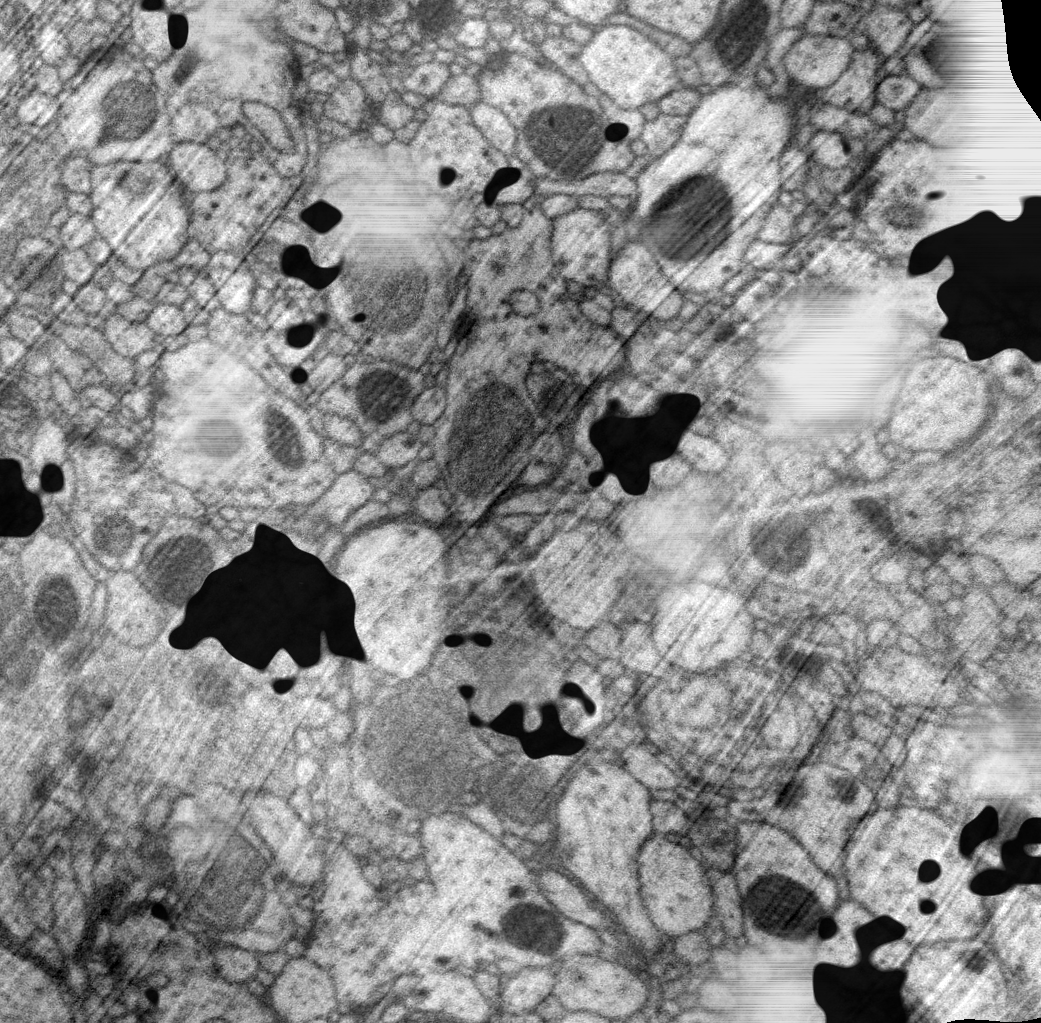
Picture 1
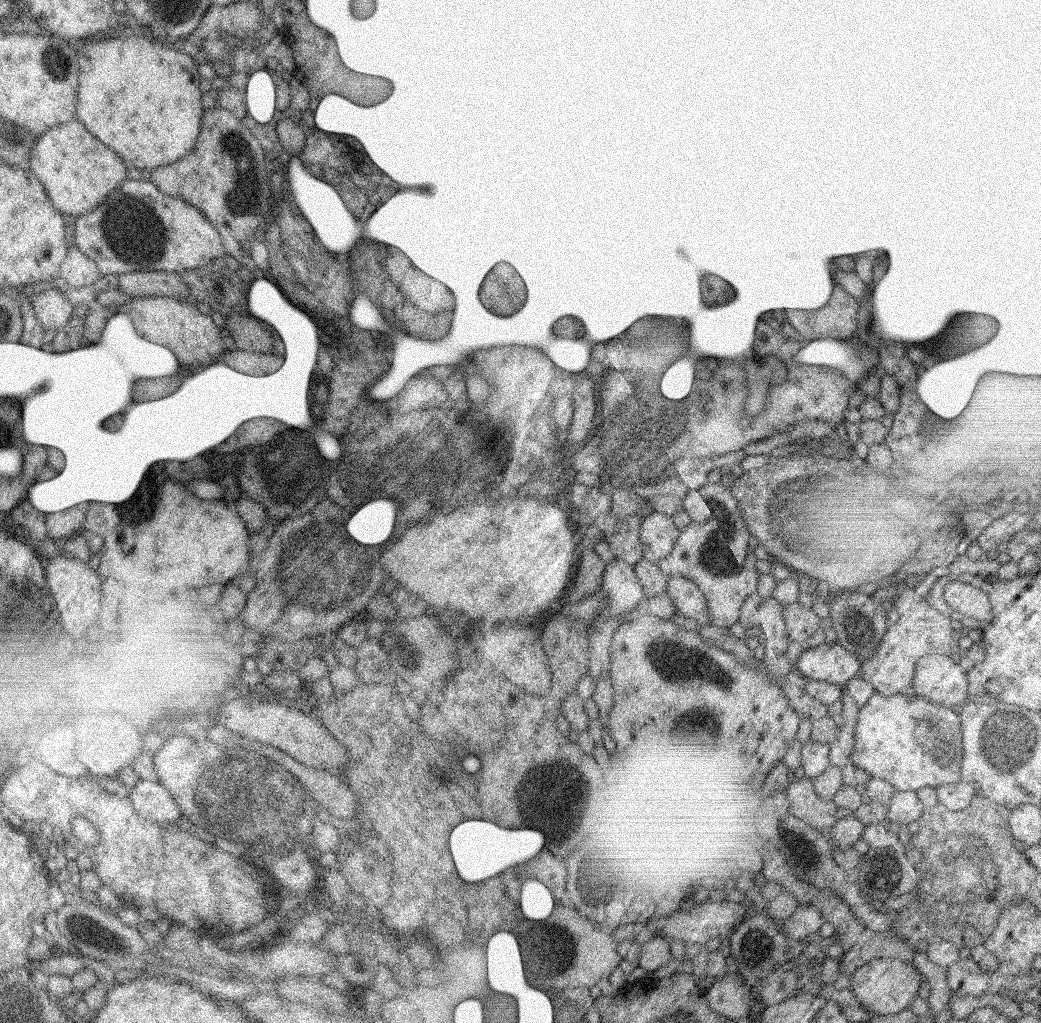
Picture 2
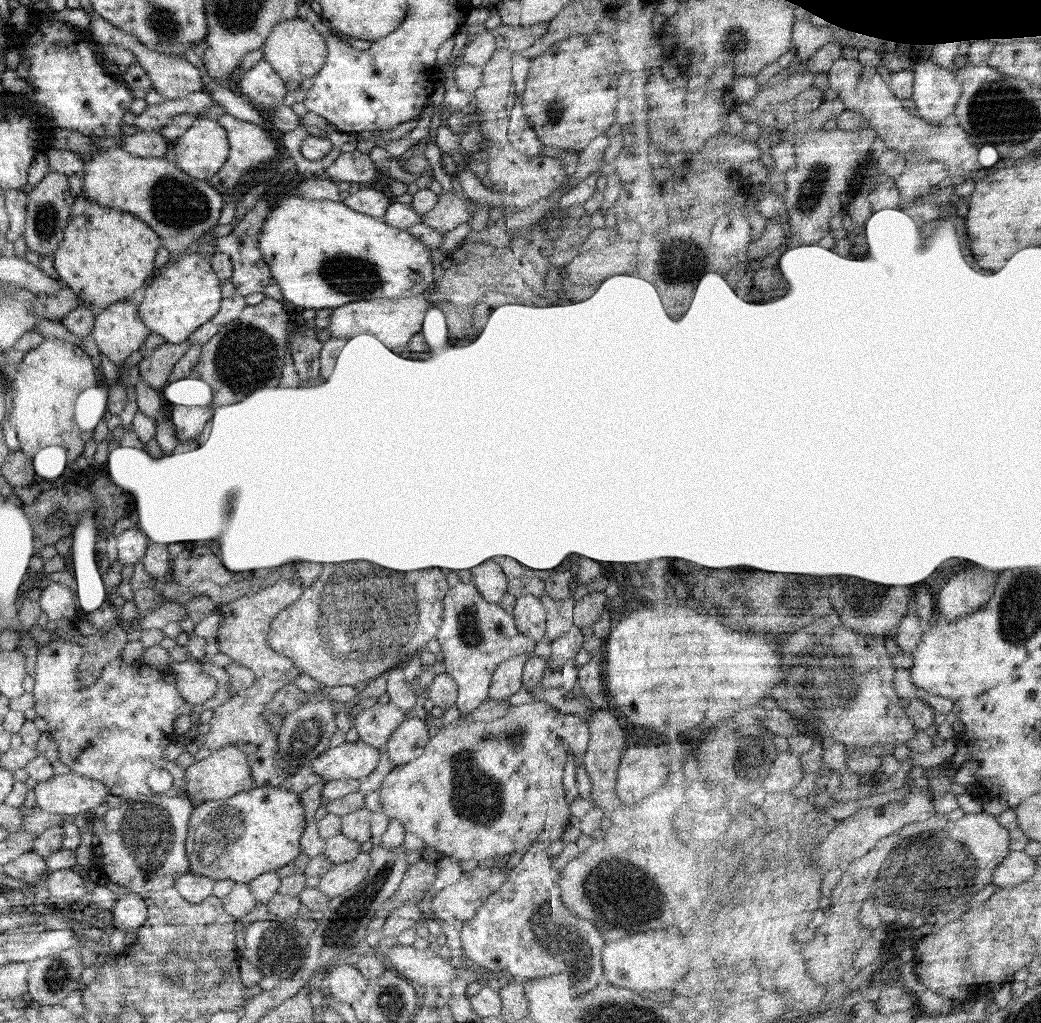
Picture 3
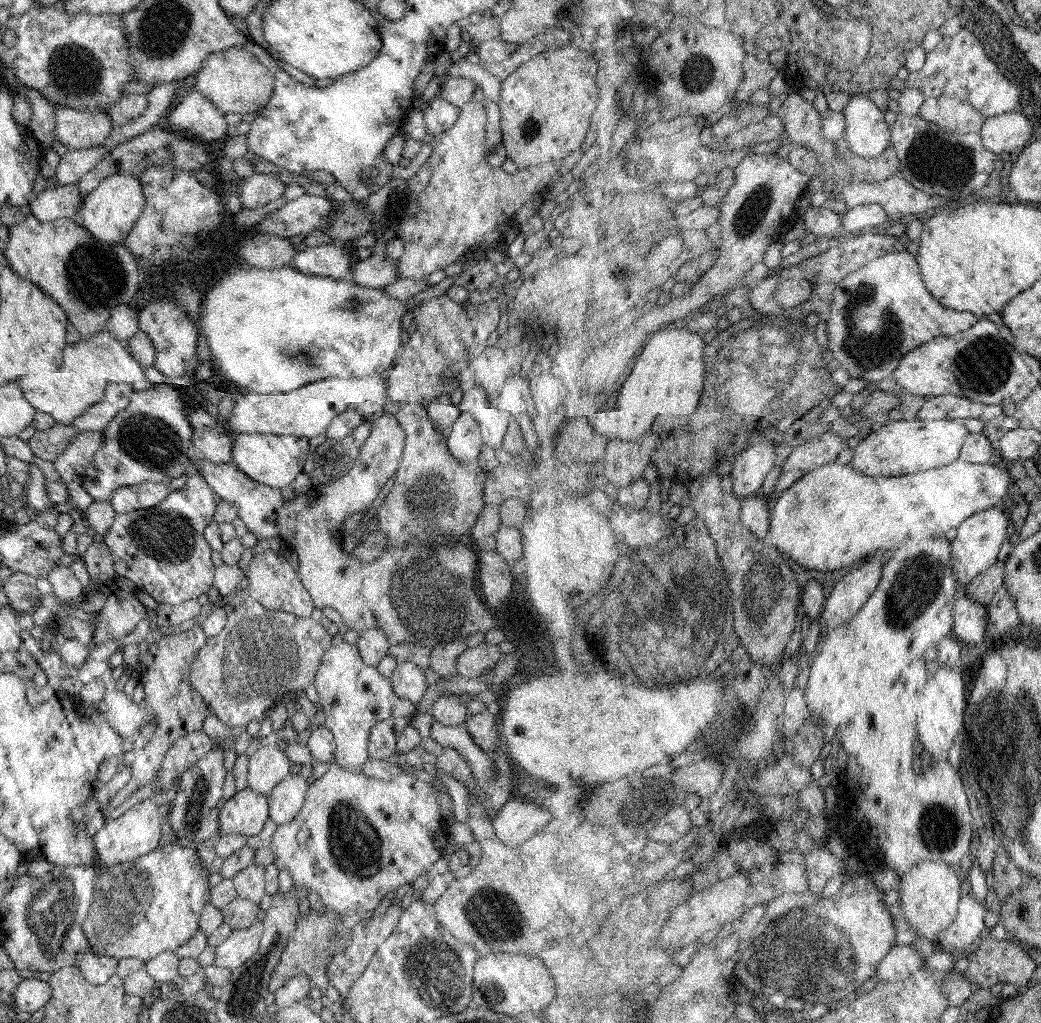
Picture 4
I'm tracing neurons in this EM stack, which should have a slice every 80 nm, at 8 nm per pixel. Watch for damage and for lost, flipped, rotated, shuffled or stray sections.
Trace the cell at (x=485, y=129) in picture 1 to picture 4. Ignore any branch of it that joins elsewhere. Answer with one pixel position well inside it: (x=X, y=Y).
(x=141, y=498)

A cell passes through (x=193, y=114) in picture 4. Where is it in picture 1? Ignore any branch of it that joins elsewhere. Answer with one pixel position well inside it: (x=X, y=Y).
(x=893, y=92)

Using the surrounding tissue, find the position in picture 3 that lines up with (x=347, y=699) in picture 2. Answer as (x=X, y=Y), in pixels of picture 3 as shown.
(x=814, y=802)

